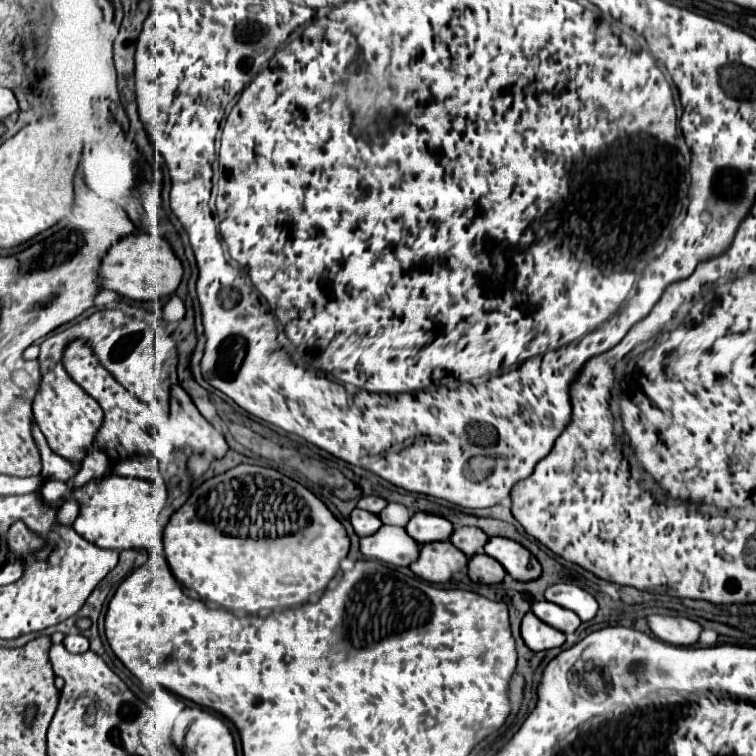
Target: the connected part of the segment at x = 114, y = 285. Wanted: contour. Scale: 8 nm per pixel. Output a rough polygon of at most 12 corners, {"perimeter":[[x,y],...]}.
{"perimeter":[[165,238],[109,248],[103,288],[131,300],[175,294],[183,264]]}

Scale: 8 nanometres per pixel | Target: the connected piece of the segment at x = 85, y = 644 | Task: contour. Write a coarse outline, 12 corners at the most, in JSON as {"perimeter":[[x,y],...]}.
{"perimeter":[[67,634],[63,646],[73,654],[89,650],[83,634]]}

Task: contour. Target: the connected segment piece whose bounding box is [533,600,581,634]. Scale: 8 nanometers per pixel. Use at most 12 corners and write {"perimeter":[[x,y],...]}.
{"perimeter":[[547,602],[533,604],[533,614],[563,634],[581,624],[575,612]]}

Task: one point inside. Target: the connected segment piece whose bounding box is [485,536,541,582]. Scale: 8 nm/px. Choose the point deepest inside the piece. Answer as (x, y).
(518, 561)

